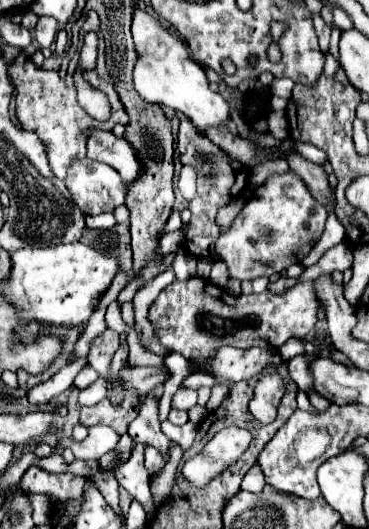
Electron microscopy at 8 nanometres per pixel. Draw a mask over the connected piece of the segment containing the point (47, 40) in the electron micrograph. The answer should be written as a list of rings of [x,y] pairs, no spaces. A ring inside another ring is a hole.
[[[39,17],[39,23],[35,27],[35,39],[41,49],[47,49],[53,45],[57,35],[57,19],[55,17]]]

